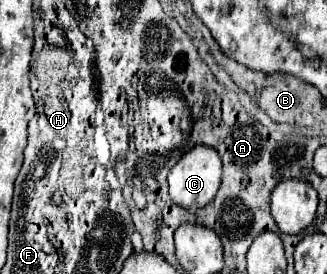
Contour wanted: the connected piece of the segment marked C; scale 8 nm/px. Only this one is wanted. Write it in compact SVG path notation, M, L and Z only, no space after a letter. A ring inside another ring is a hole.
M194 145L180 157L180 161L168 173L170 197L176 201L176 205L184 209L200 209L216 197L220 187L220 175L222 175L222 159L216 153L216 149L208 145Z

